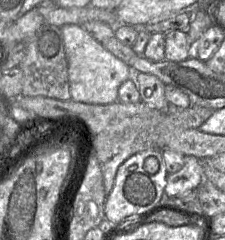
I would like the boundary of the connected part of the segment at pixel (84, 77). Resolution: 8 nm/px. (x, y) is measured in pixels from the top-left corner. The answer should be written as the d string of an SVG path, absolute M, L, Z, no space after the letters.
M82 25L61 27L68 62L71 99L86 104L106 105L118 101L120 85L132 77L132 69L94 39Z

